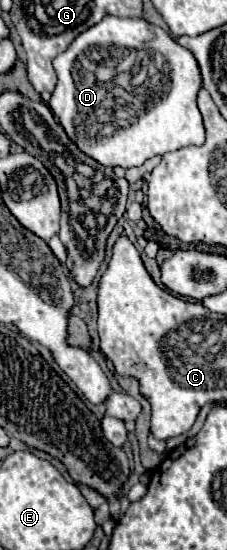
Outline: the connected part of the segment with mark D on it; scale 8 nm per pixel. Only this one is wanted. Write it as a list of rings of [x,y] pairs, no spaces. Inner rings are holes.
[[[105,16],[99,24],[79,34],[73,44],[55,58],[53,66],[57,70],[59,82],[53,90],[49,106],[59,118],[67,136],[99,164],[111,168],[131,168],[141,166],[145,160],[157,154],[167,154],[183,146],[203,144],[205,128],[197,108],[197,94],[201,88],[201,72],[197,60],[163,28],[149,24],[143,18],[133,20]],[[123,64],[127,68],[127,84],[119,84]]]

